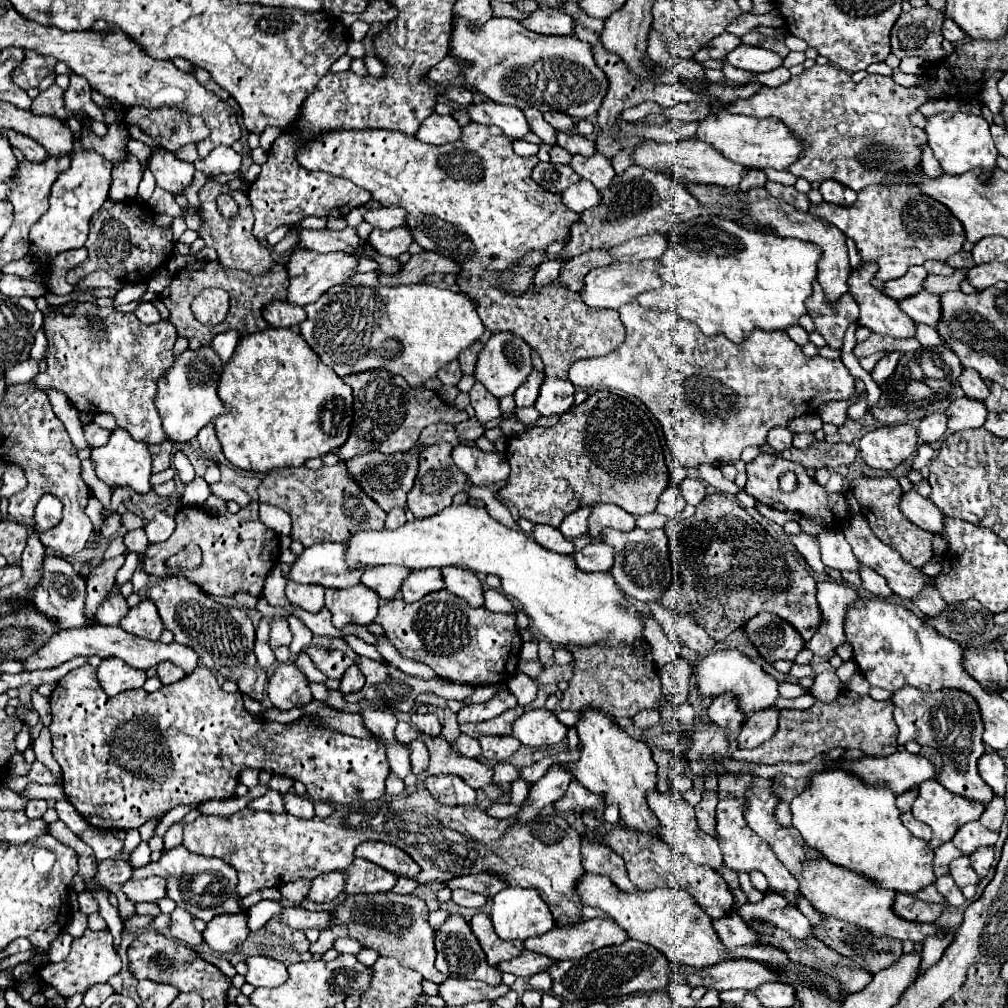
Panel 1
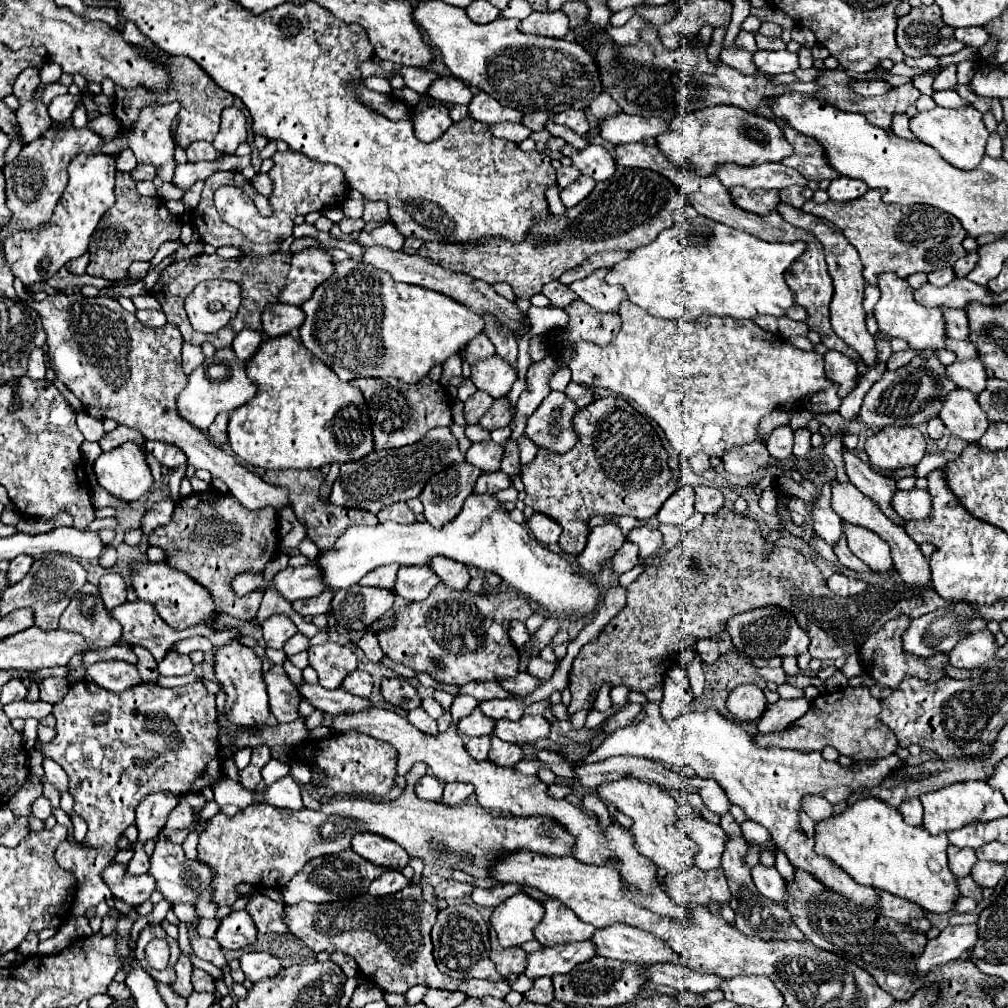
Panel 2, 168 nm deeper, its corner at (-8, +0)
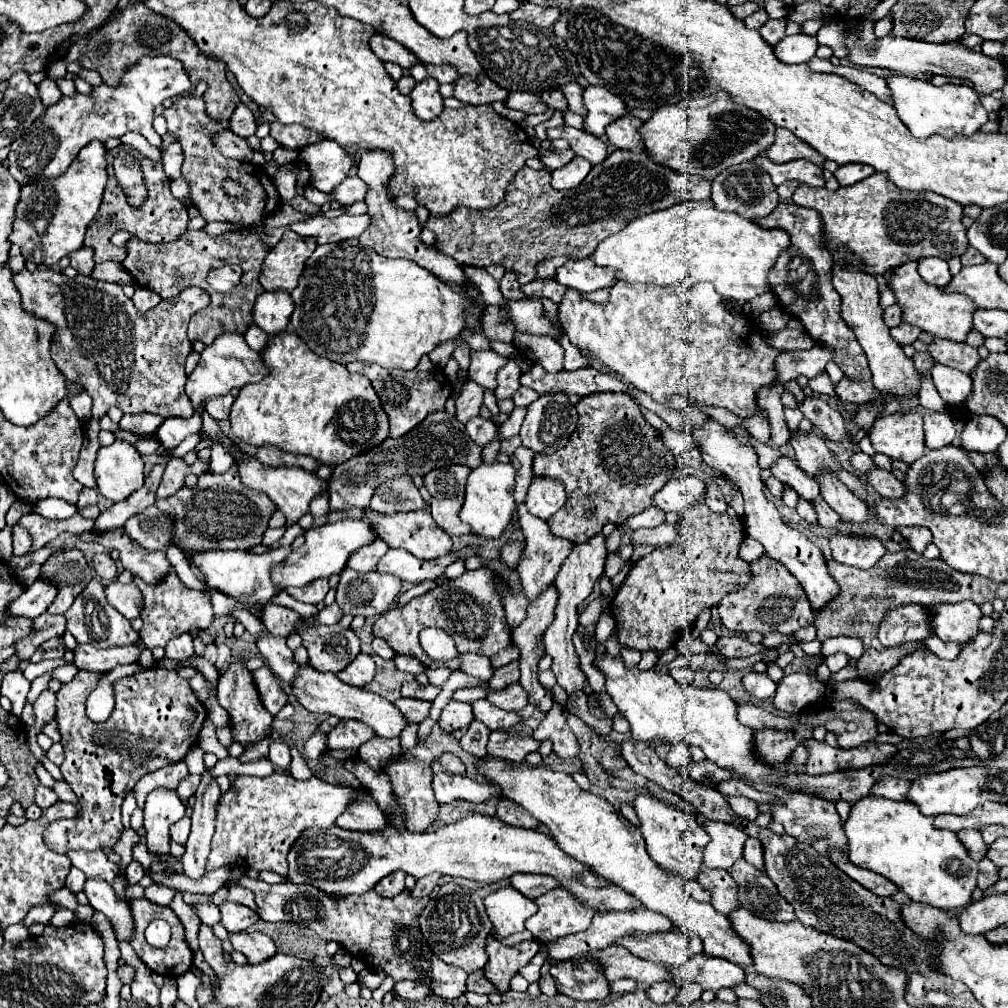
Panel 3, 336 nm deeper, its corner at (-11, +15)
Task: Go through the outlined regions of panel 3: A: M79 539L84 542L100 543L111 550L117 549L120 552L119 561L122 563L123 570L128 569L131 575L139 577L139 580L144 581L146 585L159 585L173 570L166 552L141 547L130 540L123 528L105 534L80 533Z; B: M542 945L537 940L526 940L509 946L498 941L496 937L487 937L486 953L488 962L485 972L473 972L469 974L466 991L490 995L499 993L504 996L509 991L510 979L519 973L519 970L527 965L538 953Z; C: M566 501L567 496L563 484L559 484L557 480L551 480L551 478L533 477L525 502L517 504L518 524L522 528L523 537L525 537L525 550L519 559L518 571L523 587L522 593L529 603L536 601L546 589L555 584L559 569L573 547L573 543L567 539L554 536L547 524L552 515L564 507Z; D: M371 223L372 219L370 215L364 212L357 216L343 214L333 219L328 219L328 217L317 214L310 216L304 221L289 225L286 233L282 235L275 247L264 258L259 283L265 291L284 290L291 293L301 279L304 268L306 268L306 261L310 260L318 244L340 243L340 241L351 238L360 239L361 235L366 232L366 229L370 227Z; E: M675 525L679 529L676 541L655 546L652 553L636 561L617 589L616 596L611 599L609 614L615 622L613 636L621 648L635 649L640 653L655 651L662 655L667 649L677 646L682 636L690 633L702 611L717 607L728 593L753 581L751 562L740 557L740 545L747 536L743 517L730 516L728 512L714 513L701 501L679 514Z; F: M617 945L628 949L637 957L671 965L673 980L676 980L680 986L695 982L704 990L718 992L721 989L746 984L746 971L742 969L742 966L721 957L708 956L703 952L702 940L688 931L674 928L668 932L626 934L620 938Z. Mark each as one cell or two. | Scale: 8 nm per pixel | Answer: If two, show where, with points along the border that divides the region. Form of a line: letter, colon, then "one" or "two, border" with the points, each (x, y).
A: one
B: two, border (484, 973), (487, 978), (505, 991)
C: two, border (525, 502), (525, 506), (531, 514), (546, 522)
D: two, border (288, 227), (300, 235), (314, 238), (319, 243)
E: one
F: two, border (703, 952), (698, 952), (682, 964), (673, 967)

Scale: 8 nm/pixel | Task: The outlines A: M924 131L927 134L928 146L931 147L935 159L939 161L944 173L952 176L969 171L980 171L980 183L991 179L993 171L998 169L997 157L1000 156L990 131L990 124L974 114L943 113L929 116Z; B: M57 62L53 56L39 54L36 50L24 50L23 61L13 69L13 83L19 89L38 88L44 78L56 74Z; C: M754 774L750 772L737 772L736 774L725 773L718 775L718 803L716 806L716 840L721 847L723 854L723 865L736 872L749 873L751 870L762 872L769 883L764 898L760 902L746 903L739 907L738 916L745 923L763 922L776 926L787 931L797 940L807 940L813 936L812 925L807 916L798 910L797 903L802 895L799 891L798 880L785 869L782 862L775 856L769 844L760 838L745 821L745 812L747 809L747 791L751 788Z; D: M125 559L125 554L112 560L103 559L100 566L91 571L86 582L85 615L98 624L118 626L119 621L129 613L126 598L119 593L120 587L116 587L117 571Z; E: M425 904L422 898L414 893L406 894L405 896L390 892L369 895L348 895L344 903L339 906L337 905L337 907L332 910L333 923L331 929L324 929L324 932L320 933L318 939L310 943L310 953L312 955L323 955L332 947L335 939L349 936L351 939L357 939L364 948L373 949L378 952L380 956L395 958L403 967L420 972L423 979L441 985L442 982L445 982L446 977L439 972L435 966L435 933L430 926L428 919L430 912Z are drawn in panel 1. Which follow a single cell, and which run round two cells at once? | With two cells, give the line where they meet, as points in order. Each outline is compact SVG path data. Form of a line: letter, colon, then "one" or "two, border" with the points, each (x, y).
A: one
B: one
C: two, border (769, 889), (778, 892), (795, 905)
D: two, border (115, 587), (110, 590), (98, 605), (94, 619)
E: one

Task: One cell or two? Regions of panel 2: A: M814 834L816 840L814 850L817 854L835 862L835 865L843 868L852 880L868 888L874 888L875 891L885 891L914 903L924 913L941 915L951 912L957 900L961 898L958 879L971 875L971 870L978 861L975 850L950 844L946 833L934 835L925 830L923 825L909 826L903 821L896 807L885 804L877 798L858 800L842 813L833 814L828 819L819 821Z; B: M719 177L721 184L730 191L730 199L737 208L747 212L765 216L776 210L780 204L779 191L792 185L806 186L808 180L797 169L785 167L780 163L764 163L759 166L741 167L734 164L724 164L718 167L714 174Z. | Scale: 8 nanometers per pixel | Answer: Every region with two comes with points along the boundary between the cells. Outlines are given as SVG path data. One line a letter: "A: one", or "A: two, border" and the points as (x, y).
A: two, border (950, 844), (945, 851), (947, 865), (950, 871), (958, 878)
B: two, border (727, 188), (742, 185), (751, 189), (779, 190)

